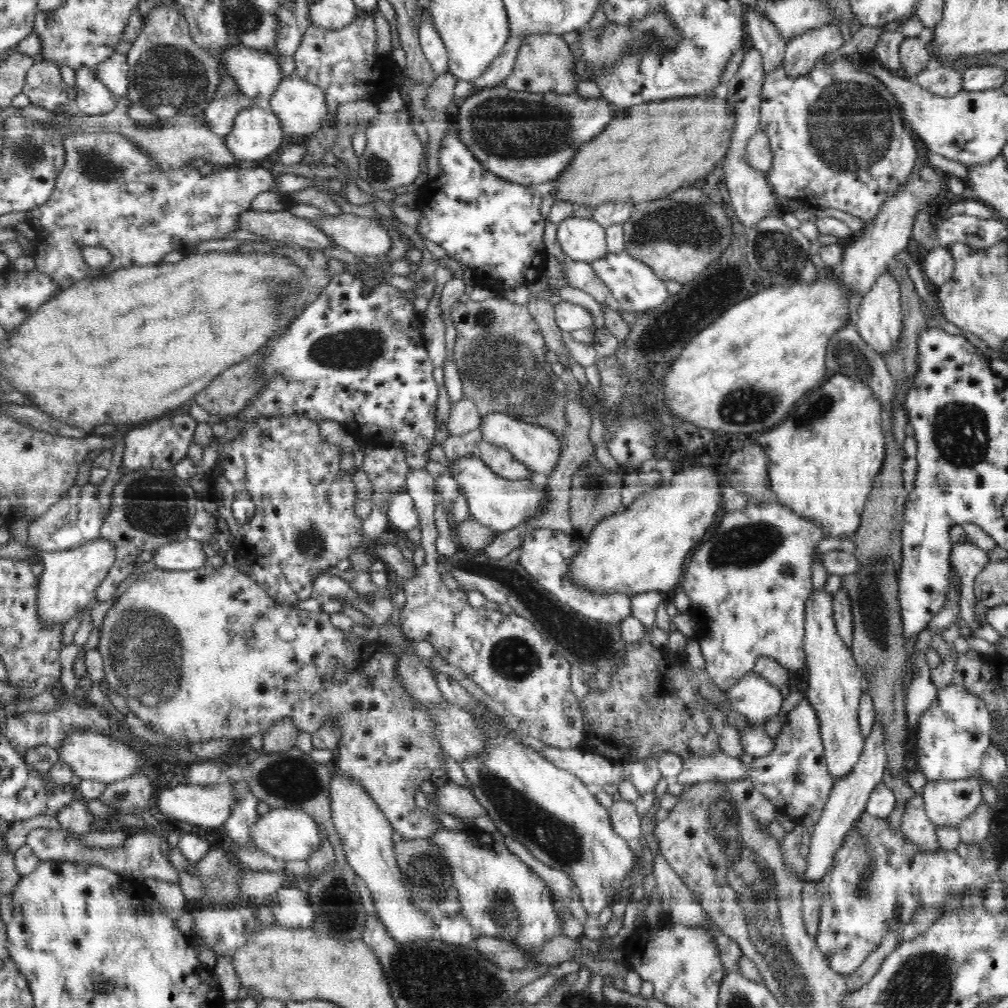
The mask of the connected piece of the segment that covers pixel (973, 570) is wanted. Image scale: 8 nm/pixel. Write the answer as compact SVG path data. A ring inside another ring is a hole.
M954 544L950 545L951 566L956 570L960 578L959 587L961 589L961 620L971 628L972 631L980 628L975 612L975 578L984 570L989 563L988 553L984 552L974 544Z

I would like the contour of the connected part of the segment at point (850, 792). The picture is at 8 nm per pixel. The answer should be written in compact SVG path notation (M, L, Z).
M874 723L868 738L865 741L865 748L858 758L858 762L854 764L854 770L840 778L834 780L832 791L826 806L824 807L822 816L818 822L810 829L811 843L807 856L807 867L803 879L806 883L819 884L822 878L826 876L826 872L832 866L832 860L836 850L838 850L846 837L846 834L852 829L854 822L865 811L870 793L882 782L882 776L886 772L887 754L882 735L884 727L880 723Z

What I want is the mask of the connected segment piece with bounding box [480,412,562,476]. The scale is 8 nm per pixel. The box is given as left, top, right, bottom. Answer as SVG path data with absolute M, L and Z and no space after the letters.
M496 412L486 414L482 418L480 433L482 433L484 441L508 449L516 460L536 474L549 476L557 468L561 456L562 438L558 437L554 431L542 427L542 425L534 425L534 423L521 421L517 417Z

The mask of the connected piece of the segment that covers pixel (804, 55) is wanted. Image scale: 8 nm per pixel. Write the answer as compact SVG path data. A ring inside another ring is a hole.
M836 24L808 30L788 40L782 66L786 75L799 77L812 74L820 66L824 55L836 51L844 44L842 32Z

